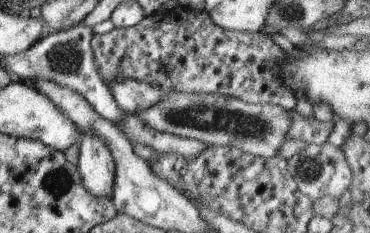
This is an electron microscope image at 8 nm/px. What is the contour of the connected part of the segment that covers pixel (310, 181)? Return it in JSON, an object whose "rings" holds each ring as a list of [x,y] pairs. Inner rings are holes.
{"rings":[[[329,142],[305,145],[295,155],[289,157],[286,165],[297,189],[312,202],[325,195],[339,198],[342,193],[350,189],[352,175],[345,157],[339,147],[332,146]]]}

